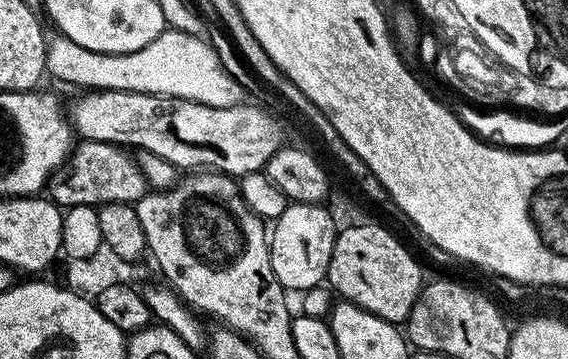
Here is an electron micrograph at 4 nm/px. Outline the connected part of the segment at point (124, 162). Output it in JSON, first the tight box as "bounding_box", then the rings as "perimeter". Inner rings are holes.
{"bounding_box":[49,141,148,208],"perimeter":[[[80,141],[74,147],[66,165],[49,182],[49,197],[60,208],[72,206],[98,208],[105,204],[126,202],[134,204],[148,193],[148,190],[147,180],[136,155],[122,146],[114,146],[111,142]]]}

